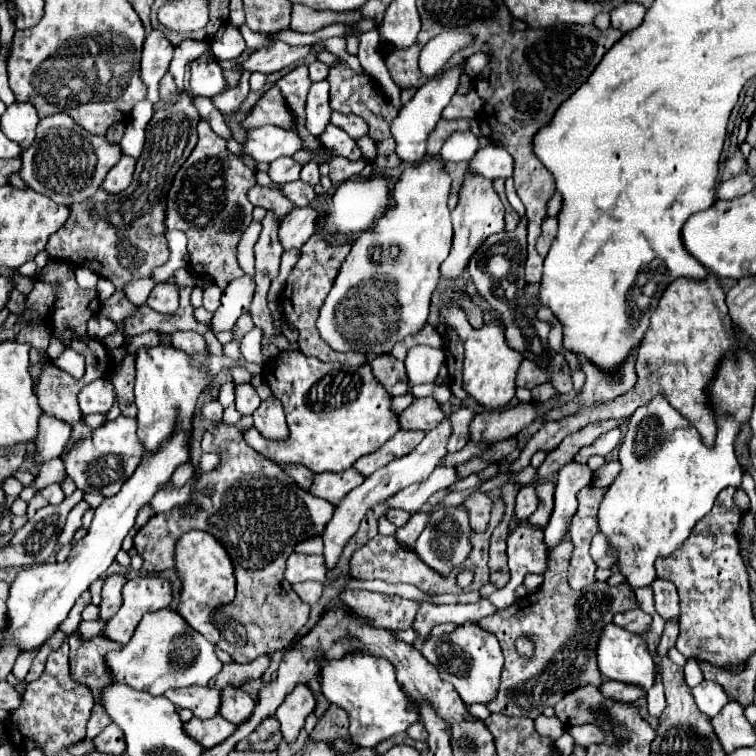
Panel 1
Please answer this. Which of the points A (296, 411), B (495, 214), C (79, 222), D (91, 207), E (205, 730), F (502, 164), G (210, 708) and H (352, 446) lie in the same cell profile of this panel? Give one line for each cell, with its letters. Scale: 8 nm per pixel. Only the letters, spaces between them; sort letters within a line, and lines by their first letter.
A H
B
C D
E
F
G

